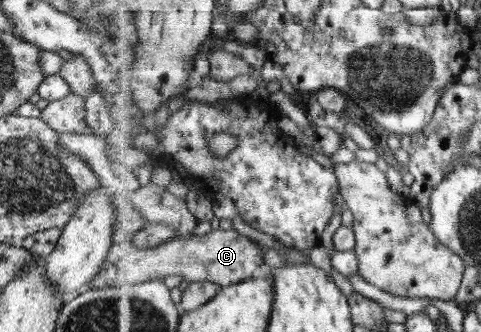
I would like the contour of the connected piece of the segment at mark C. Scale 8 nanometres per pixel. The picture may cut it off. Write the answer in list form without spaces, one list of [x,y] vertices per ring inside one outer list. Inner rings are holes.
[[[223,229],[213,230],[206,235],[194,235],[187,238],[177,237],[155,248],[139,249],[130,242],[115,241],[95,275],[90,288],[99,288],[102,284],[112,286],[133,286],[155,279],[165,279],[169,275],[182,276],[190,283],[213,282],[220,287],[229,287],[253,277],[253,271],[263,263],[263,255],[259,250],[259,241],[251,241],[239,231]],[[121,251],[121,255],[115,255]],[[115,263],[121,263],[121,279],[115,279]],[[129,263],[131,263],[131,279],[129,279]]]

